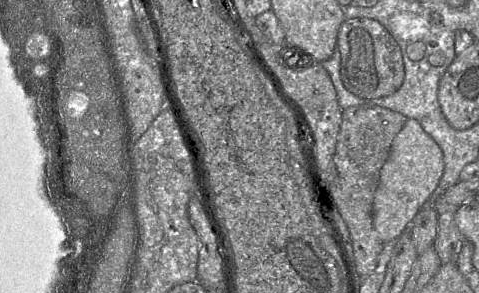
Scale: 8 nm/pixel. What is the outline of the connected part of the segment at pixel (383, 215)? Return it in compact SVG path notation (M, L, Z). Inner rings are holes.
M407 119L392 142L373 198L373 226L382 243L397 239L409 228L413 218L437 189L444 167L444 155L440 146L416 120Z

